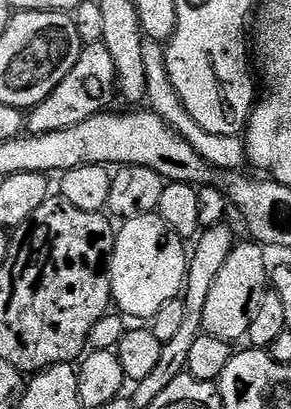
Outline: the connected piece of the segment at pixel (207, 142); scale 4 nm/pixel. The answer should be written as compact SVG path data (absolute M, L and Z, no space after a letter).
M151 40L145 41L142 48L142 61L146 63L147 109L157 114L166 124L170 124L170 128L178 131L190 144L190 148L194 148L194 152L198 152L198 156L205 158L217 170L221 172L239 171L241 169L240 165L245 165L246 162L245 139L240 136L218 136L214 132L206 132L198 124L198 120L194 120L190 116L190 112L186 112L186 108L170 80L170 72L166 68L164 51L165 47L161 43Z

